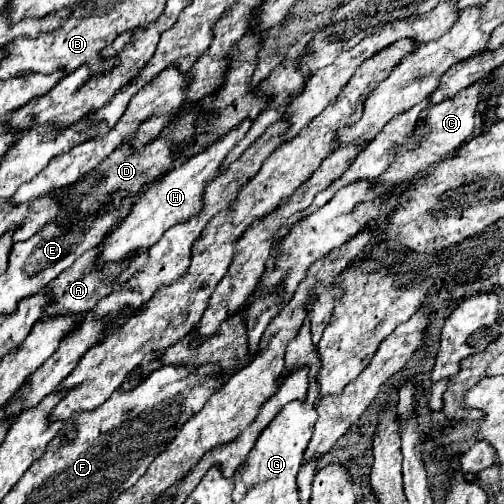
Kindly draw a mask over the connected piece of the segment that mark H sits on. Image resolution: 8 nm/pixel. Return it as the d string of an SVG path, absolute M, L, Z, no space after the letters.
M247 120L243 128L235 128L235 132L227 132L227 136L223 136L219 144L211 144L207 152L199 152L199 156L191 156L187 164L179 164L173 168L173 172L163 174L163 180L149 184L139 194L139 200L135 200L135 208L131 208L131 216L127 216L127 220L123 220L123 224L119 224L119 228L115 228L115 232L111 232L111 236L107 236L103 244L99 244L99 256L97 256L99 266L107 262L119 262L127 254L137 250L149 250L151 244L155 244L167 228L175 224L183 224L191 220L191 216L197 216L203 210L203 192L207 184L211 184L223 174L225 156L247 134L249 126L251 120Z

